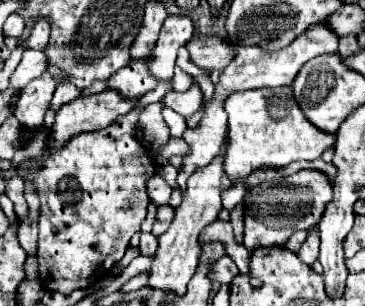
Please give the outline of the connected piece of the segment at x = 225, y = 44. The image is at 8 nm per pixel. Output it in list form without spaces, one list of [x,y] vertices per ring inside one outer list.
[[[195,36],[187,44],[187,50],[191,54],[191,60],[199,68],[207,72],[213,72],[213,70],[221,72],[237,54],[237,44],[223,36],[209,36],[209,38]]]

